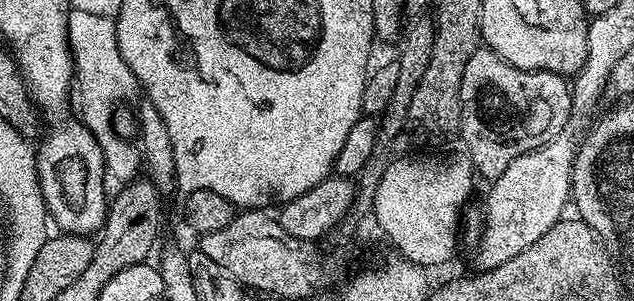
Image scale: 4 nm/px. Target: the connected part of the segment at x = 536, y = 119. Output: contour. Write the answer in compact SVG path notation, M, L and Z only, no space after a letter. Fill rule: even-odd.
M481 45L469 57L465 65L465 73L461 73L461 117L459 129L461 140L467 146L466 154L471 160L471 166L487 178L494 181L498 175L505 173L517 157L530 151L536 151L556 139L561 129L571 116L571 89L568 80L557 73L548 71L526 71L509 65L490 47Z

